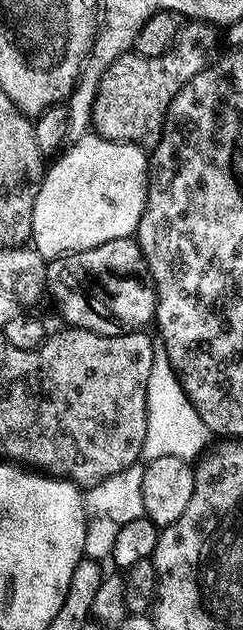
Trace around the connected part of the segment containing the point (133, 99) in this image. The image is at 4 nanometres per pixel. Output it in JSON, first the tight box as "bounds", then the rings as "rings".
{"bounds":[91,22,216,144],"rings":[[[187,22],[180,27],[169,50],[160,56],[128,54],[117,58],[105,70],[99,83],[91,122],[96,136],[122,144],[139,144],[152,132],[158,133],[167,117],[173,98],[199,71],[207,67],[207,44],[215,40],[216,29],[202,22]]]}

